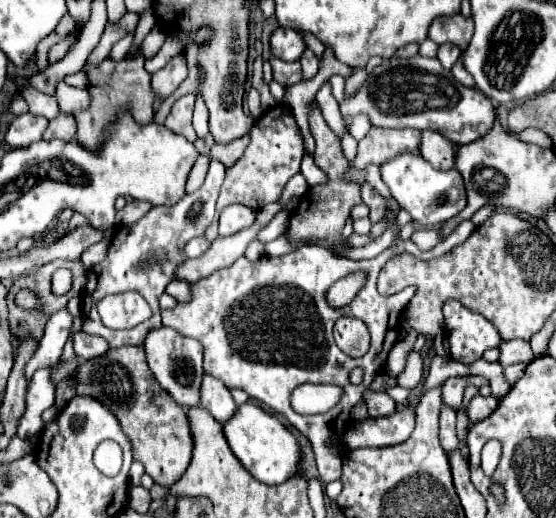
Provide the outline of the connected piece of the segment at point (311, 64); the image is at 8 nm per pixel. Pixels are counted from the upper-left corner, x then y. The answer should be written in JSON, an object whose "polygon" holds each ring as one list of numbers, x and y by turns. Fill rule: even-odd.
{"polygon":[[304,48,302,56,300,56,300,62,302,62,302,70,304,70,304,80,312,78,318,72,320,60,314,56,314,52,310,48]]}

